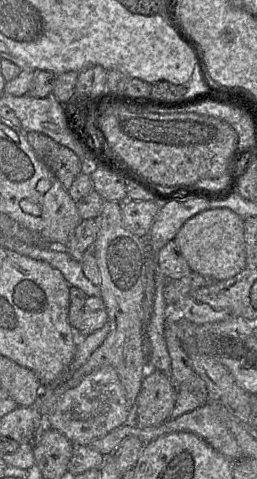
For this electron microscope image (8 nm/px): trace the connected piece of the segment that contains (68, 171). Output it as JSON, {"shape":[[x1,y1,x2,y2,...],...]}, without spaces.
{"shape":[[27,132,25,135,39,160,52,171,68,191,74,180,83,173,83,165,78,156,44,134]]}

